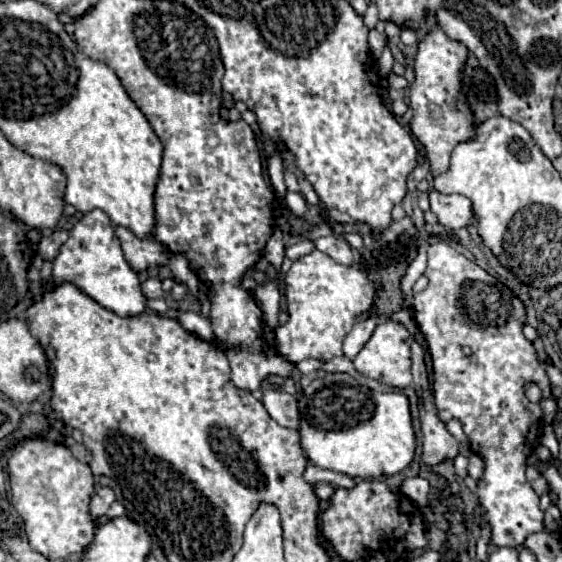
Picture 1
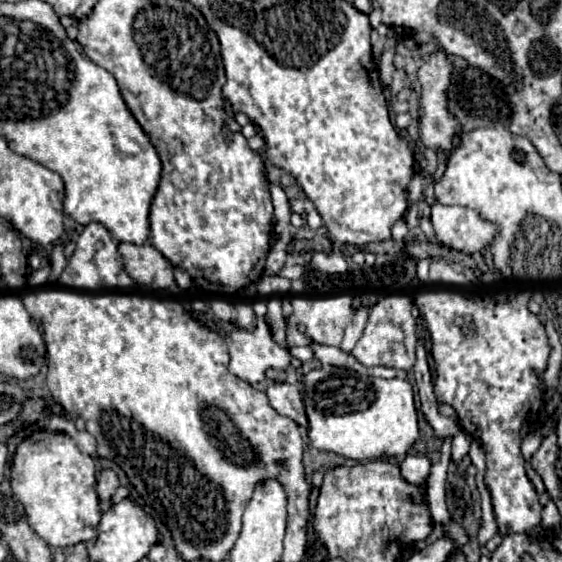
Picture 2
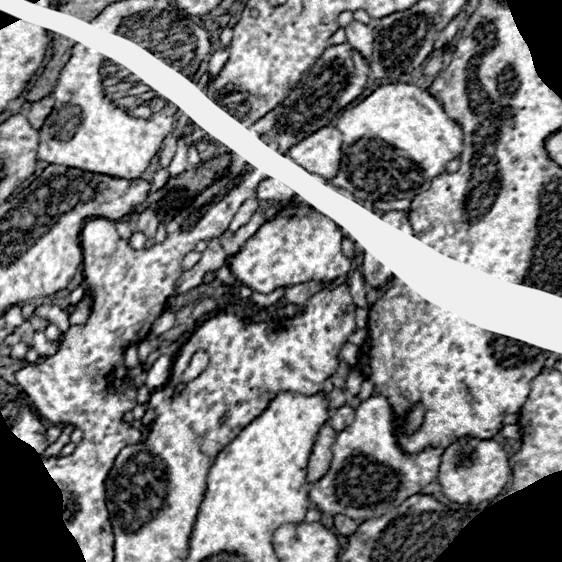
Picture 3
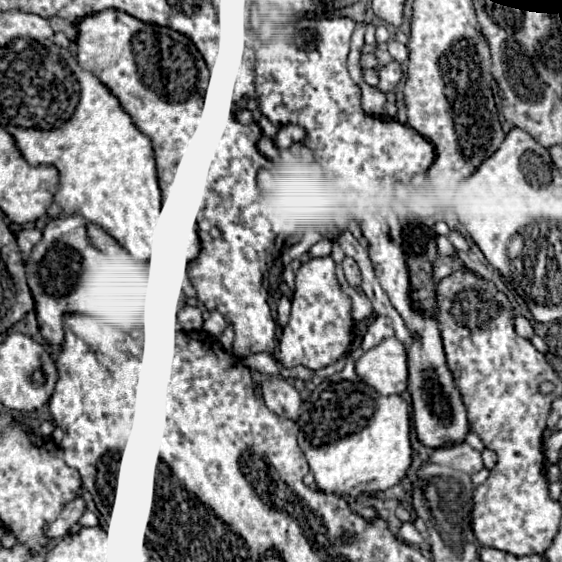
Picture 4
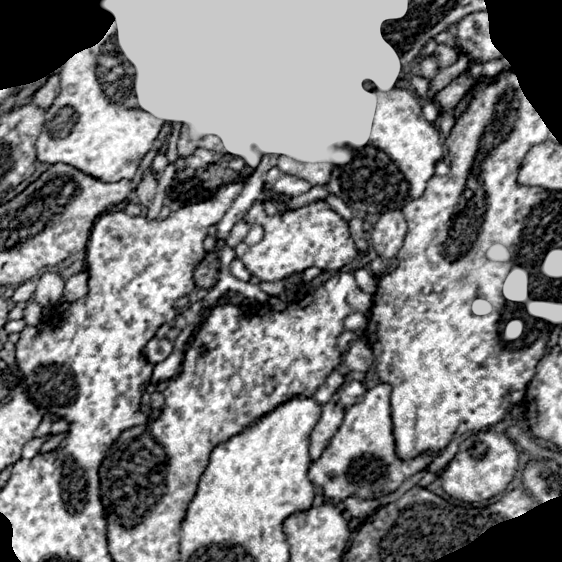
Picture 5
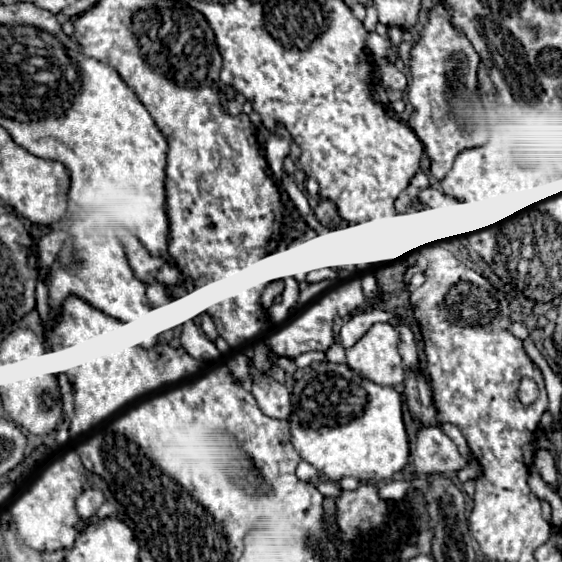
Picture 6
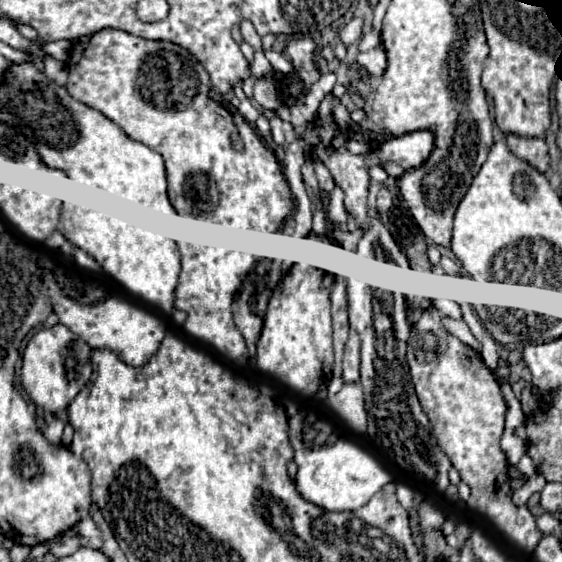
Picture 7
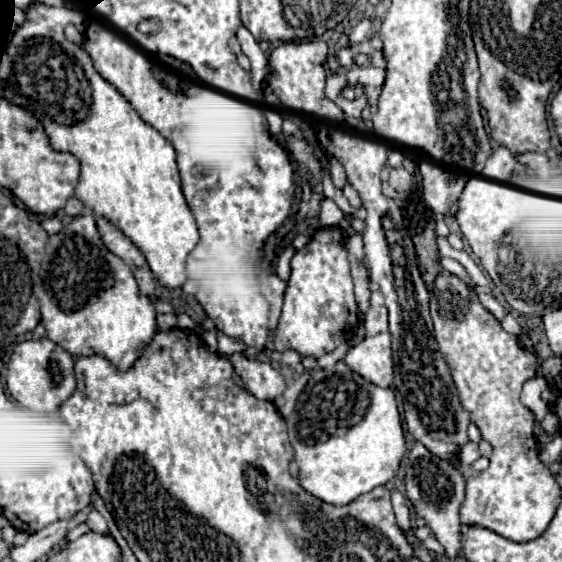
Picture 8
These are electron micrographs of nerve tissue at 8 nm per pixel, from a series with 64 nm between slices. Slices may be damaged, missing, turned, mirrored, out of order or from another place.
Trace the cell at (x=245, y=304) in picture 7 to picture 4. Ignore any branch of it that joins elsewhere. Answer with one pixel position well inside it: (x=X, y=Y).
(x=284, y=308)

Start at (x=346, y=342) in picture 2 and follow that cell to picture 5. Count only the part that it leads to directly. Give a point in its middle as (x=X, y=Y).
(x=276, y=179)

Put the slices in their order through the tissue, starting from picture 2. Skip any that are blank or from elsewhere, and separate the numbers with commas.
2, 1, 6, 5, 4, 3, 8, 7

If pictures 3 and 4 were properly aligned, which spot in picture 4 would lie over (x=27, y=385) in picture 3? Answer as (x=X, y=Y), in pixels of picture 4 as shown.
(x=332, y=30)

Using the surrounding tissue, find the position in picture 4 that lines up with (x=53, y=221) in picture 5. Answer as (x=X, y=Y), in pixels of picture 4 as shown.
(x=449, y=108)

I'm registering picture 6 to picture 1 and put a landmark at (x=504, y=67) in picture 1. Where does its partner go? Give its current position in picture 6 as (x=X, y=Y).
(x=509, y=72)

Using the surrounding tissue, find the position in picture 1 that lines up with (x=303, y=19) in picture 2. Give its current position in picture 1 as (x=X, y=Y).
(x=302, y=11)

